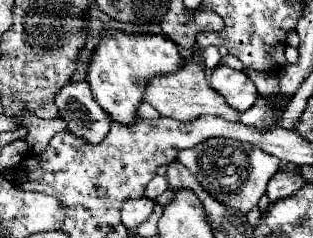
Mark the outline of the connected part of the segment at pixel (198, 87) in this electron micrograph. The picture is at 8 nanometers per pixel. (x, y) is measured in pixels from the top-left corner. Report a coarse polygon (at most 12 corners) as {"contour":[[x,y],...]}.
{"contour":[[191,61],[155,75],[143,101],[163,117],[193,121],[239,113]]}

